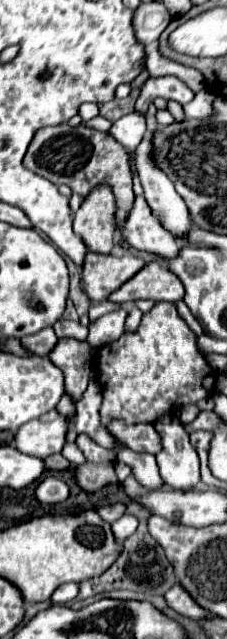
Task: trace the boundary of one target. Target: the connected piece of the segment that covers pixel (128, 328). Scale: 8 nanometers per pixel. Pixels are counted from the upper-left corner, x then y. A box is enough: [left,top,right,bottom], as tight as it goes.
[125,308,141,332]

